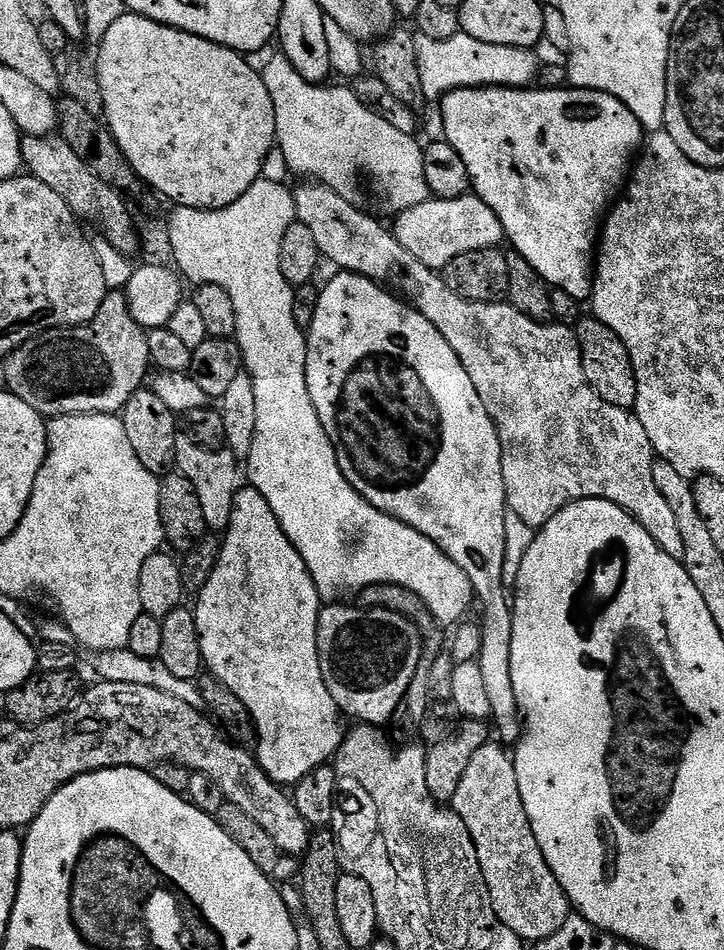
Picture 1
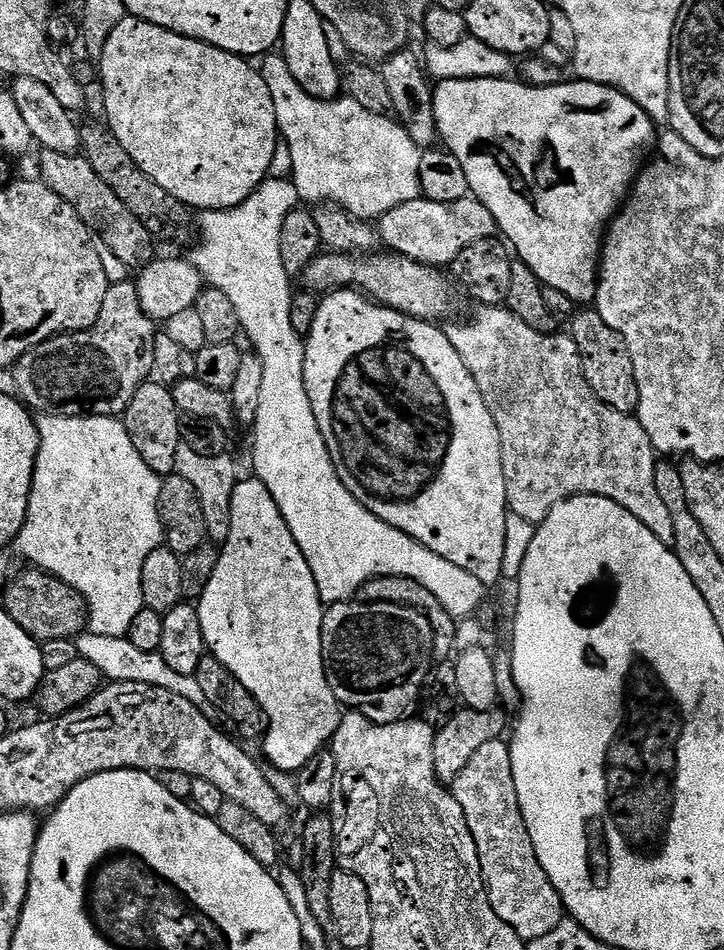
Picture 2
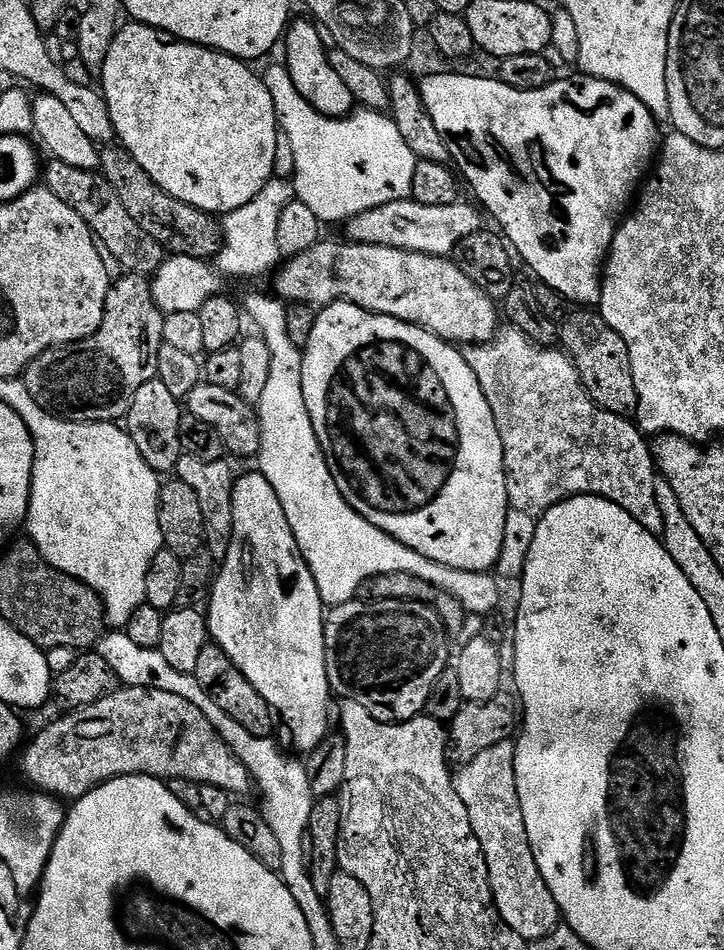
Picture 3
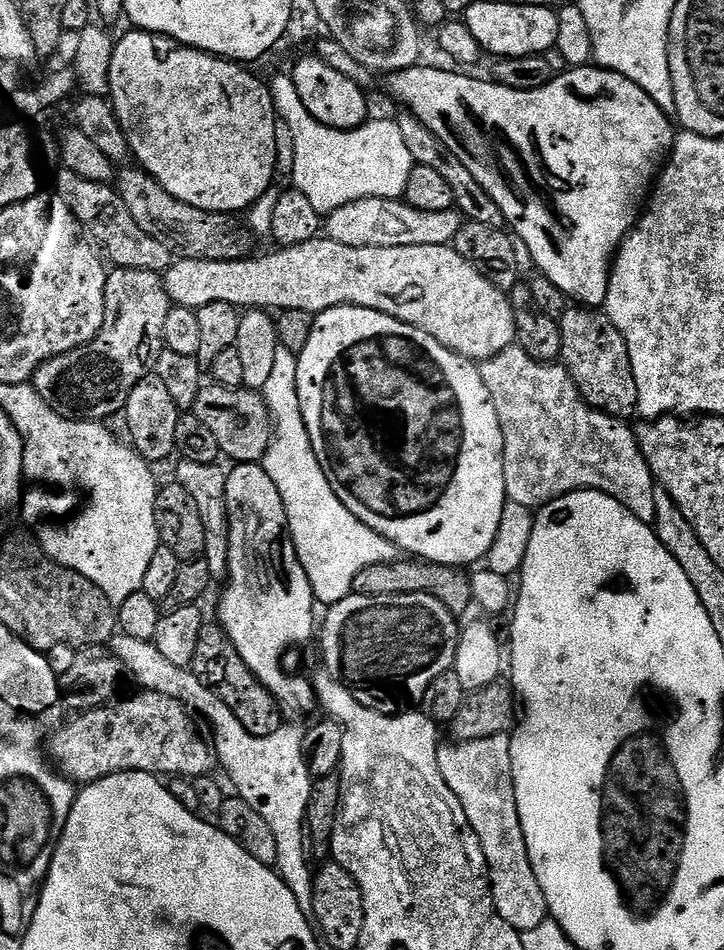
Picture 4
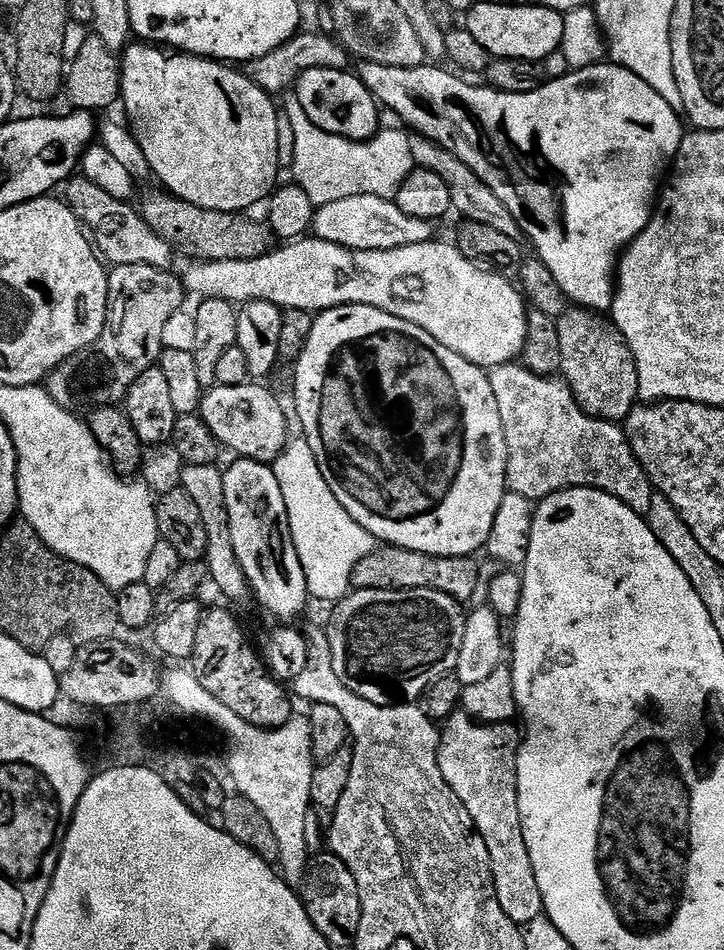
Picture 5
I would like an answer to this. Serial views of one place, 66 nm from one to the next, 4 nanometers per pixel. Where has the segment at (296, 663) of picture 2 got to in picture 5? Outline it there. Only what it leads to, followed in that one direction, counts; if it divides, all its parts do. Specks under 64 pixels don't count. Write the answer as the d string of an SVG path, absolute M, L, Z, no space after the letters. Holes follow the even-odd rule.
M236 458L233 461L229 468L223 469L223 473L226 510L230 518L230 542L234 542L234 554L238 554L242 574L246 574L254 600L256 596L257 602L270 615L277 616L280 620L292 620L307 604L310 604L310 597L306 586L306 570L302 570L302 562L298 562L298 550L294 550L294 538L290 534L282 486L278 486L278 478L272 473L269 465L243 458Z

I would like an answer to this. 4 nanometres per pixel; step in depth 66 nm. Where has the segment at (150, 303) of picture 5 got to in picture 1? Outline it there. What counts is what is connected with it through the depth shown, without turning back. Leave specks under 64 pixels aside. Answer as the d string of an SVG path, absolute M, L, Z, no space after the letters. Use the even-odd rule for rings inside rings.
M109 291L102 302L98 314L89 324L80 324L77 328L51 328L49 332L39 332L32 336L22 346L8 353L3 361L2 372L6 376L7 391L13 392L22 402L34 406L46 418L58 416L81 416L97 412L98 414L123 413L126 402L134 398L134 394L145 387L149 379L150 346L148 332L138 326L134 314L130 314L127 295L123 291Z

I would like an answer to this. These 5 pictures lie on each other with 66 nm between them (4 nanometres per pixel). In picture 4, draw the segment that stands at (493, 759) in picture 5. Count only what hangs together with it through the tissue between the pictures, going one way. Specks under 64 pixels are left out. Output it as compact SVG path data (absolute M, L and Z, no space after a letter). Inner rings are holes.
M505 734L451 743L441 743L436 749L438 770L442 770L442 778L446 778L446 786L450 786L458 802L462 802L462 810L466 810L466 818L474 834L478 834L480 845L486 854L494 906L500 917L510 922L510 926L514 926L517 932L534 930L534 926L541 925L542 921L549 919L549 915L546 894L542 894L542 886L538 886L538 874L534 874L534 866L530 866L530 854L526 850L526 838L522 834L522 822L518 818L518 802L514 794L514 770L510 758L512 737Z

